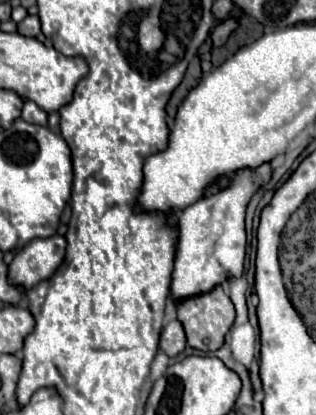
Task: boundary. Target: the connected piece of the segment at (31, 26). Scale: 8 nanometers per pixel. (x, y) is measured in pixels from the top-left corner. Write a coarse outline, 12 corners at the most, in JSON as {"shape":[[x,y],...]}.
{"shape":[[26,16],[18,24],[24,36],[38,36],[42,24],[38,16]]}

